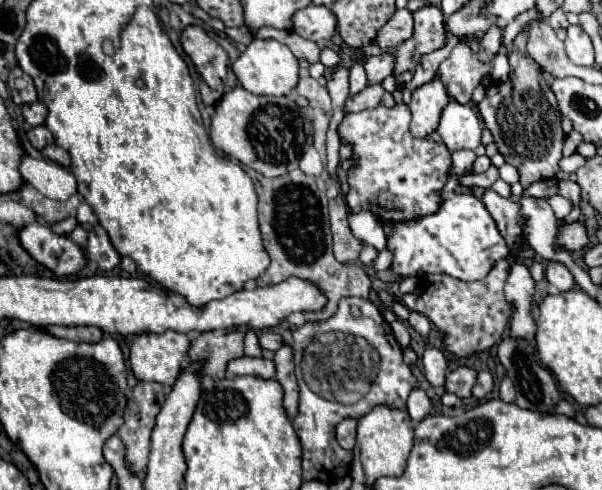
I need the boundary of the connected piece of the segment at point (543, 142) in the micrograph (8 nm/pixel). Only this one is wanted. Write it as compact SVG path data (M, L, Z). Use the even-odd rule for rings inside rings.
M527 27L523 28L513 41L513 50L509 53L511 79L505 83L495 81L491 87L487 87L487 97L479 105L479 113L483 115L485 125L491 129L499 153L509 159L509 165L519 169L523 189L537 181L555 179L565 141L555 95L547 87L541 67L527 54L528 31Z

